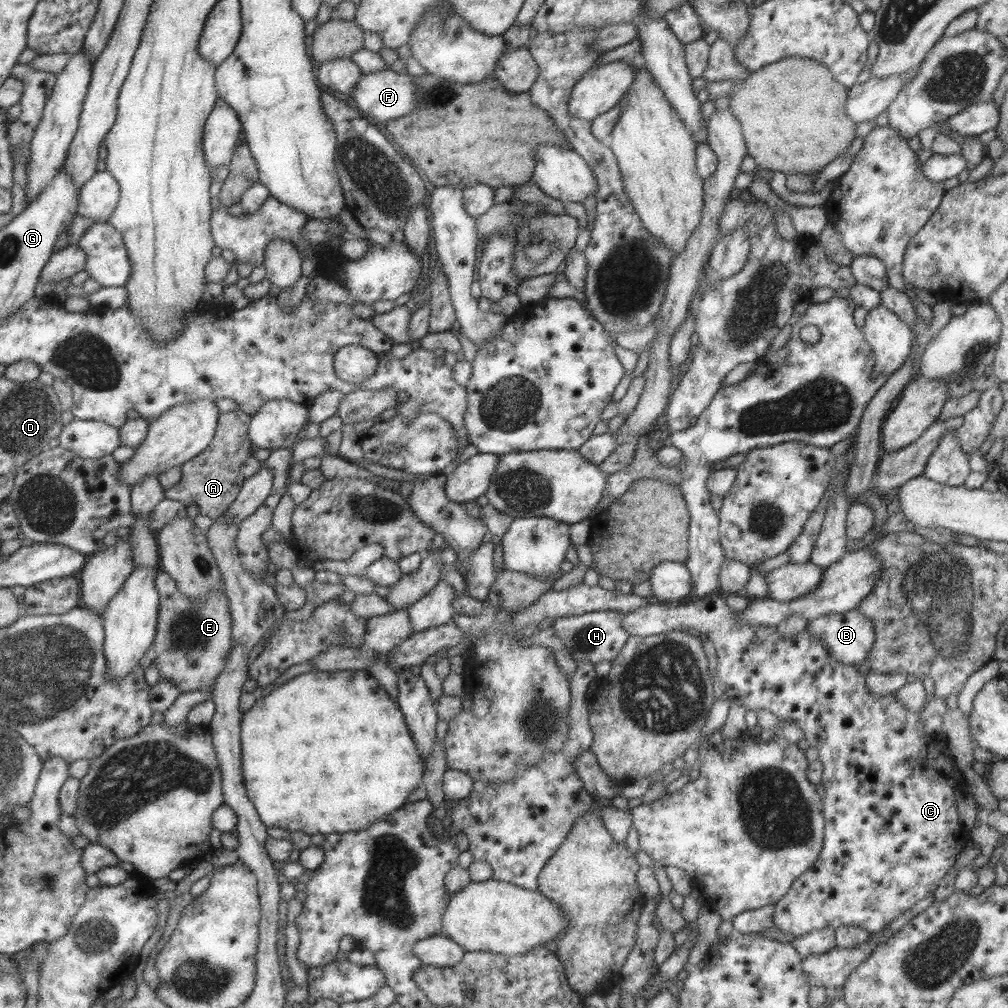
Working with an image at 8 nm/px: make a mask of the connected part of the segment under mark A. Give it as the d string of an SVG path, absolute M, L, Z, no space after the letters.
M234 409L220 413L217 417L215 432L210 443L197 456L180 465L181 478L177 484L164 491L169 500L179 501L191 508L195 513L217 518L235 500L244 478L239 467L250 453L252 444L247 436L250 416Z

